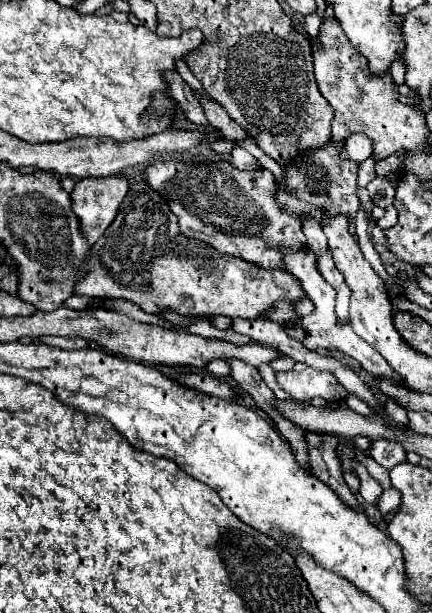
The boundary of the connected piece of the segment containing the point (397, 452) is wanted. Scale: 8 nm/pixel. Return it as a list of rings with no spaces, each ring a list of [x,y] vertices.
[[[375,440],[371,448],[371,456],[375,462],[379,462],[383,468],[391,470],[393,466],[405,462],[405,448],[391,440]]]

